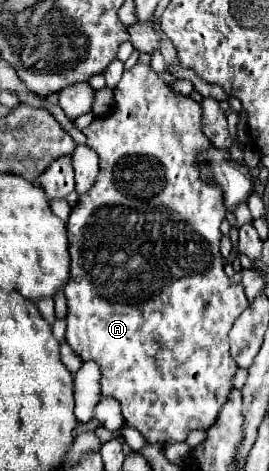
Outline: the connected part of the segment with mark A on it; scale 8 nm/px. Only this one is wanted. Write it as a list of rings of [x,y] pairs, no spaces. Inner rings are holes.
[[[136,64],[126,70],[120,84],[114,88],[114,112],[110,116],[94,118],[90,128],[84,130],[86,146],[100,156],[100,174],[94,186],[88,192],[80,194],[78,204],[72,208],[72,214],[66,224],[70,240],[70,280],[64,286],[64,294],[68,300],[66,342],[80,356],[80,360],[92,360],[100,366],[102,394],[112,396],[122,404],[124,424],[138,430],[148,442],[182,442],[186,440],[190,430],[206,430],[208,426],[212,426],[220,408],[228,400],[228,394],[232,390],[232,378],[238,372],[236,364],[232,364],[232,354],[228,352],[228,332],[234,320],[250,304],[244,294],[244,288],[236,288],[236,284],[230,284],[230,278],[224,272],[224,258],[220,254],[218,242],[222,236],[220,224],[224,220],[226,208],[222,200],[222,188],[216,182],[204,180],[200,176],[198,156],[202,156],[202,152],[206,152],[212,144],[202,132],[200,116],[200,104],[190,96],[174,92],[158,78],[150,64]]]

